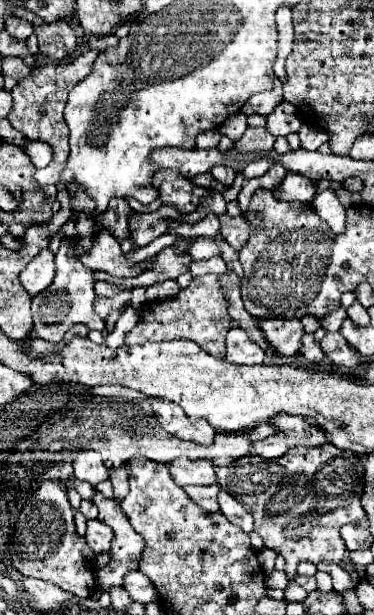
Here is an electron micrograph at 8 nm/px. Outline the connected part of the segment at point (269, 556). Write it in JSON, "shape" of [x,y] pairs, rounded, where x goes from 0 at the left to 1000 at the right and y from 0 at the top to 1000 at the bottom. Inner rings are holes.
{"shape":[[[703,891],[703,894],[687,898],[687,911],[709,924],[709,930],[725,930],[730,927],[735,907],[741,907],[741,898],[735,894],[719,894],[719,891]]]}

